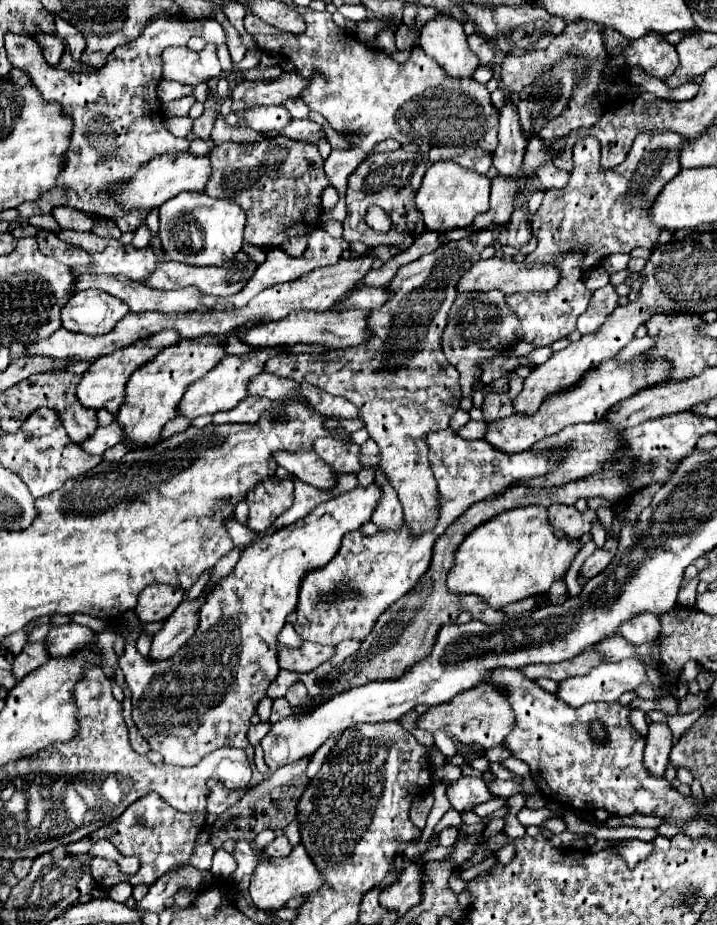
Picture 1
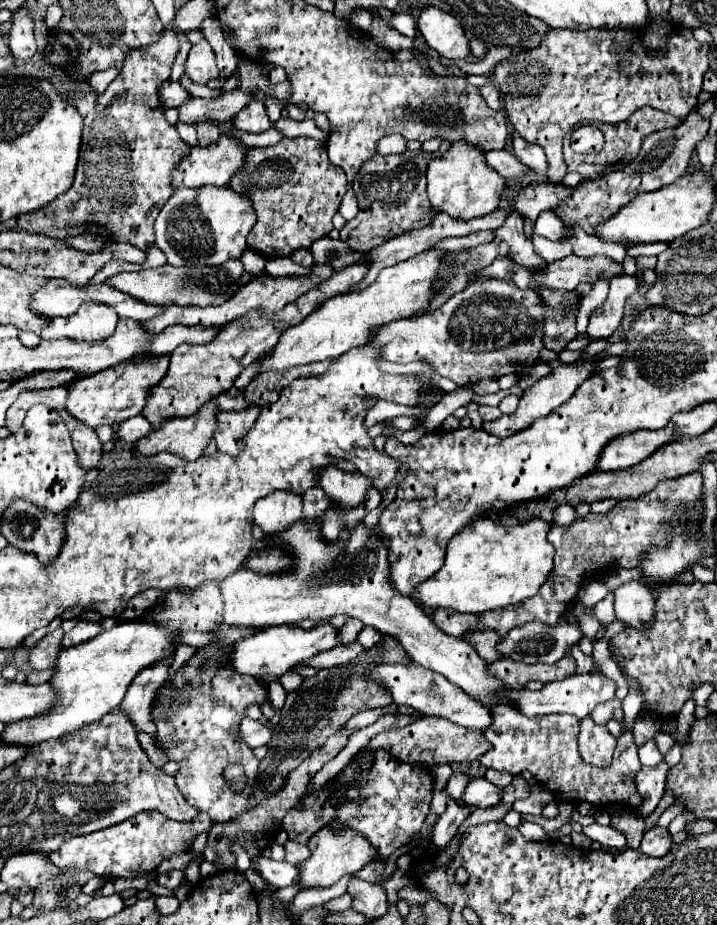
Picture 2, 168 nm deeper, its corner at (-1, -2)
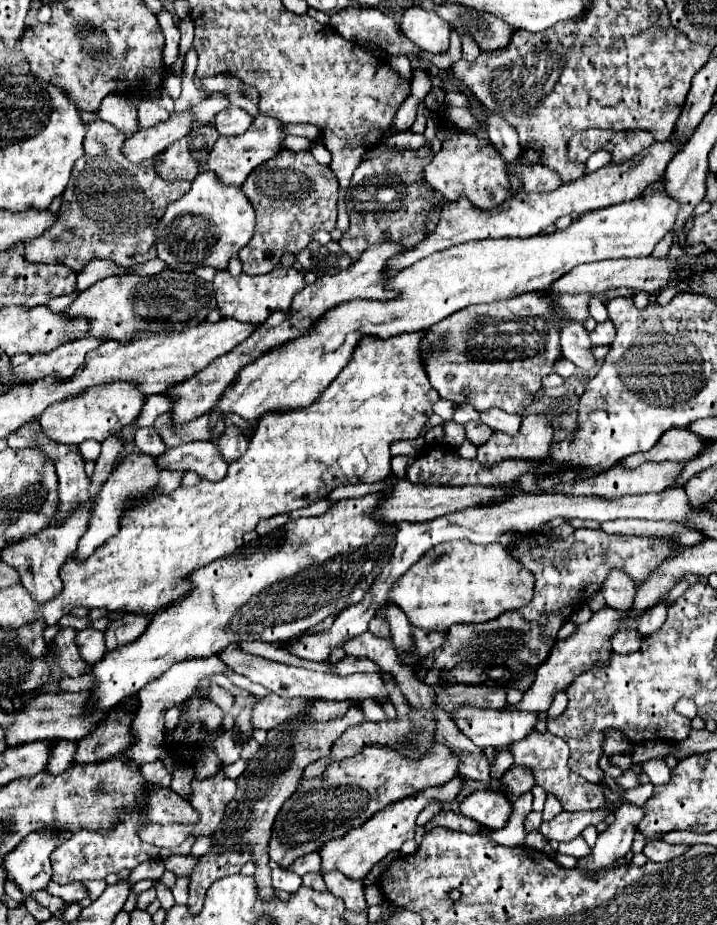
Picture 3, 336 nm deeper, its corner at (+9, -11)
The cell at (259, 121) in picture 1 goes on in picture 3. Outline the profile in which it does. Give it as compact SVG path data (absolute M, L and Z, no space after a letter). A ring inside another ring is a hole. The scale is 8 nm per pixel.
M230 107L230 109L220 111L214 123L220 135L242 135L244 131L248 131L250 125L252 125L252 115L248 115L240 107Z

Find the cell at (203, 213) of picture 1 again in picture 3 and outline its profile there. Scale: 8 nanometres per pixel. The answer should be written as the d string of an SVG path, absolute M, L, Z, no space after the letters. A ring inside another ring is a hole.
M202 171L192 189L178 201L170 203L158 229L158 257L174 271L190 271L194 267L228 267L228 261L254 235L256 213L240 187L220 183L214 171Z

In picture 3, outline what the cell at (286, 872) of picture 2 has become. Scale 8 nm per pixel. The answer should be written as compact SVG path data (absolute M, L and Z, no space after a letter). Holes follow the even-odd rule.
M278 867L272 871L272 885L274 885L274 889L282 889L286 893L296 893L298 887L302 885L302 879L296 873Z

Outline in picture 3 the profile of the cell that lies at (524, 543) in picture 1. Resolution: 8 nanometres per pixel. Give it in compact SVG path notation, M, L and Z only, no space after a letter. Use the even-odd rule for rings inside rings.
M468 541L460 543L442 543L440 547L434 547L432 551L424 553L424 559L408 571L408 575L402 575L388 591L388 599L400 607L410 625L420 627L424 631L448 631L456 623L486 623L502 615L510 609L520 609L528 605L534 591L534 575L524 569L516 559L508 555L508 551L500 543L490 545L474 545Z

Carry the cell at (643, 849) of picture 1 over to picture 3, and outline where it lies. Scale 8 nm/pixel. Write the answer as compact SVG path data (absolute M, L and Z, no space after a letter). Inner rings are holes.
M650 839L644 847L644 855L650 859L650 861L656 861L656 863L664 863L664 861L672 861L674 857L682 855L684 851L688 849L688 845L670 845L662 839Z

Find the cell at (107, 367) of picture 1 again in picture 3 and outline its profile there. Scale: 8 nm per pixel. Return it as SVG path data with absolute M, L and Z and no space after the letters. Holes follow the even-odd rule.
M114 383L112 387L98 387L96 391L88 391L88 395L80 395L80 399L66 399L64 403L54 403L40 415L42 431L56 443L80 445L86 439L104 441L106 437L122 431L130 425L142 411L144 395L132 387L132 383Z

